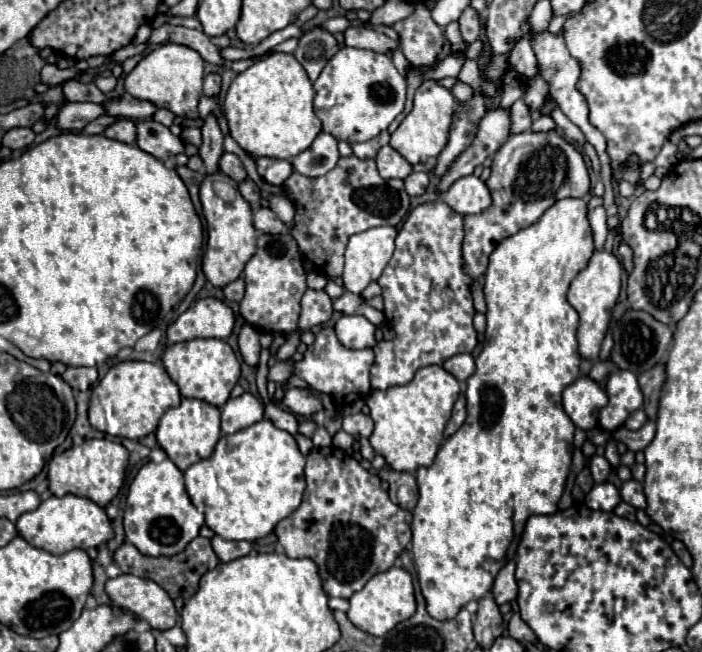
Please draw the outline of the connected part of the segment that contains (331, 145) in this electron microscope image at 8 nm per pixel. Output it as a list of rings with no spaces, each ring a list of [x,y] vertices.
[[[320,132],[316,140],[310,144],[310,148],[306,148],[304,152],[292,158],[292,166],[300,174],[316,178],[330,172],[336,166],[338,158],[340,154],[338,154],[336,140],[330,134]]]

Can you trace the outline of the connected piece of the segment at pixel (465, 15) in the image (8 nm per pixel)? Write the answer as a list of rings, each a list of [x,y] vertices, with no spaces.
[[[468,6],[468,8],[462,12],[462,16],[460,16],[458,22],[460,22],[460,32],[462,32],[464,42],[472,44],[474,40],[478,40],[480,32],[482,32],[482,20],[480,20],[480,16],[478,16],[478,12],[476,12],[474,8]]]

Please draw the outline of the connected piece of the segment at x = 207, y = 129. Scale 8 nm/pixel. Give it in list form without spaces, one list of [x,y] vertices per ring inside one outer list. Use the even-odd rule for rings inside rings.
[[[210,112],[204,118],[204,124],[202,124],[202,146],[200,146],[200,156],[202,156],[204,164],[206,164],[208,174],[218,172],[218,160],[220,160],[220,154],[222,154],[222,142],[224,142],[224,136],[220,132],[218,120],[216,120],[214,112]]]

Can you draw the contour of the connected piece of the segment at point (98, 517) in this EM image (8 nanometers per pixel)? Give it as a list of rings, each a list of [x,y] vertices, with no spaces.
[[[66,494],[62,498],[50,496],[50,498],[42,500],[42,504],[34,512],[26,512],[18,518],[16,528],[18,528],[18,534],[28,544],[42,548],[50,554],[64,554],[74,548],[88,550],[90,546],[100,546],[100,544],[112,540],[112,536],[114,536],[112,522],[106,516],[104,508],[94,504],[90,498],[82,498],[82,496],[74,496],[74,494]]]

